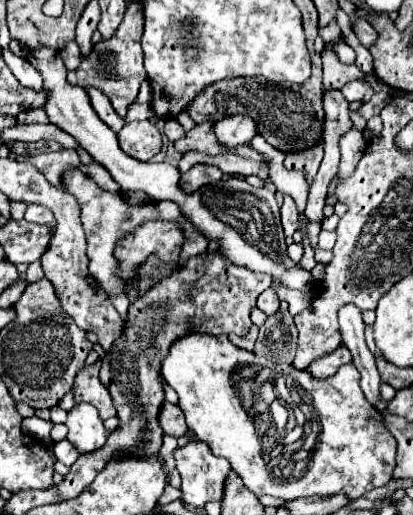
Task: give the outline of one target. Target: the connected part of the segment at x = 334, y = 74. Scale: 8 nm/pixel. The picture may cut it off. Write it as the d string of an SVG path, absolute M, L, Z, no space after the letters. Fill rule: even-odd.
M329 43L323 51L323 89L341 89L357 77L363 77L357 65L343 65L335 53L335 45Z

